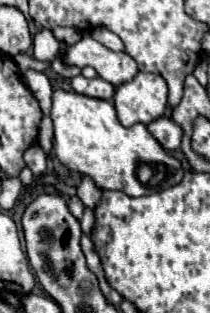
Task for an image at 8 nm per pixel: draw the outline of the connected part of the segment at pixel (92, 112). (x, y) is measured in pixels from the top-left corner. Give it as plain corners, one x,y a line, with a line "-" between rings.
58,88
52,94
50,118
54,122
54,152
56,152
58,160
66,168
80,172
82,176
90,176
94,180
94,184
102,190
120,190
120,192
126,192
128,196
144,196
144,194
154,194
154,192
166,190
182,180
184,170
182,170
180,160
172,158
156,142
156,138
146,130
144,124
134,124
130,128
122,126
116,118
114,104
108,100
90,98
90,96
84,96
78,92
68,92
68,90

